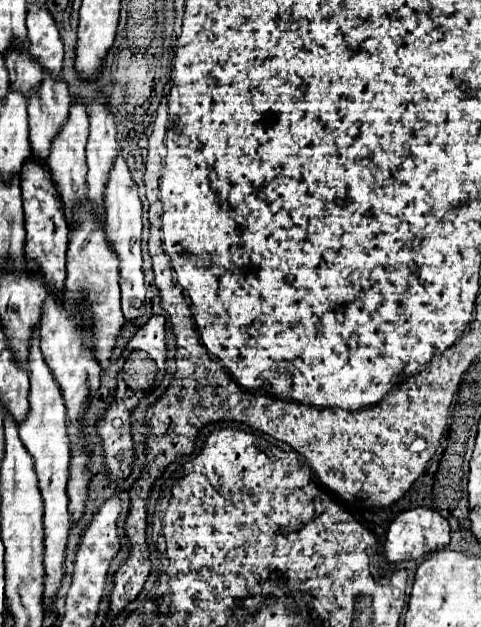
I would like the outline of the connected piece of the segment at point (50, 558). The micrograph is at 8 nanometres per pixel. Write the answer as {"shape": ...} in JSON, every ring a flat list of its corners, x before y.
{"shape":[[35,327,31,339,29,339,29,377,31,377,31,391,29,391,29,415,25,417,23,423,19,423,19,437,33,457,35,463,35,473,39,477,39,489,45,501,45,517,43,517,43,527,45,527,45,593,43,593,43,603,45,607,51,605,53,597,57,595,57,589,61,585,63,577,63,555,65,555,65,545,67,545,67,535,71,527,71,515,69,515,69,501,67,501,67,481,69,481,69,453,71,453,71,443,67,437,67,411,63,405,63,395,61,389,51,377,51,371,47,369,47,363,43,361,41,349,39,349,39,327]]}

